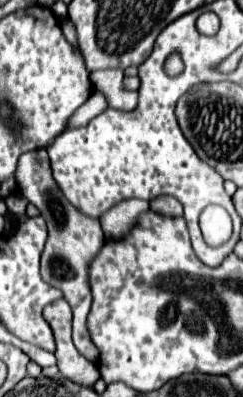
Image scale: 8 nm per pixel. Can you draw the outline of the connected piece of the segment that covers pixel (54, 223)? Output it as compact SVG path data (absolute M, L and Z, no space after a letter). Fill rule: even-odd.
M31 150L25 152L19 158L19 168L17 168L17 184L21 194L39 208L41 216L45 218L47 226L49 226L49 238L45 244L45 250L41 254L41 278L63 290L65 300L69 302L71 310L73 310L73 342L77 346L77 350L91 362L95 362L99 358L97 348L93 346L85 320L91 308L91 286L89 286L89 264L95 258L95 254L99 254L99 250L105 244L103 232L101 232L101 224L95 218L83 216L61 192L59 184L53 178L53 170L51 170L51 162L47 156L47 150Z

